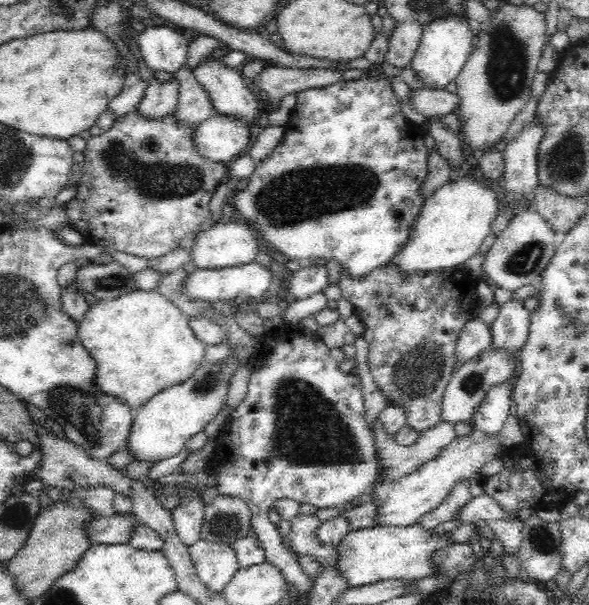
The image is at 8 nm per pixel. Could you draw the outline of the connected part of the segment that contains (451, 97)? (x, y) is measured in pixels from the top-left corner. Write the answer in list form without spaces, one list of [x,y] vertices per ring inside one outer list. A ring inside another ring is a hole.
[[[412,89],[409,94],[412,108],[428,119],[452,111],[457,112],[457,106],[460,102],[457,93],[450,93],[446,89]]]

